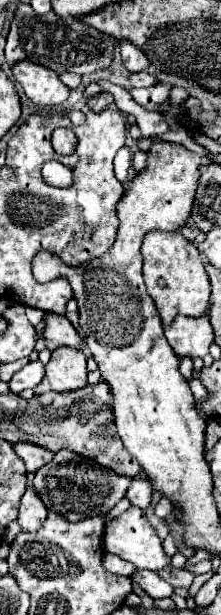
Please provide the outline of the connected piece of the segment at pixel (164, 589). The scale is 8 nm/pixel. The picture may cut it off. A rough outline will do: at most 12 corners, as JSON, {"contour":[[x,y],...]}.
{"contour":[[136,570],[132,584],[152,599],[170,597],[172,585],[156,571]]}

